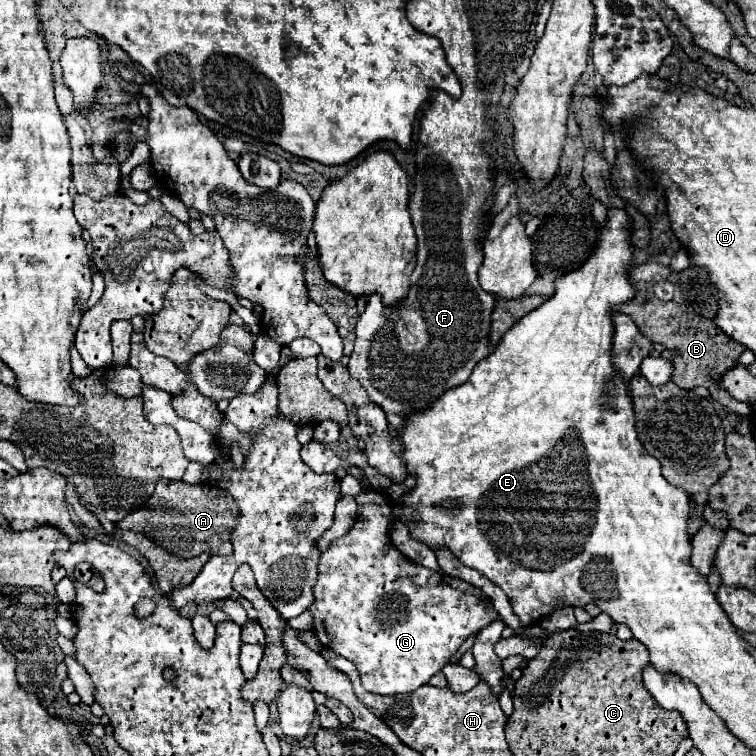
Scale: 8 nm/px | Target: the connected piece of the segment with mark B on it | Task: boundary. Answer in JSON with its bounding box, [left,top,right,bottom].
[620,262,752,420]

